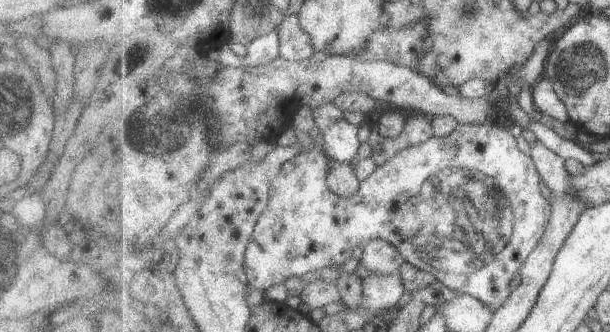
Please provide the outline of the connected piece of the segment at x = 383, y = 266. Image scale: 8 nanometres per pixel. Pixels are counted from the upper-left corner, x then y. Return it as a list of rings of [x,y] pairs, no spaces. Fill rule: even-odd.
[[[387,240],[369,243],[361,259],[367,268],[382,275],[399,272],[405,263],[402,252]]]

